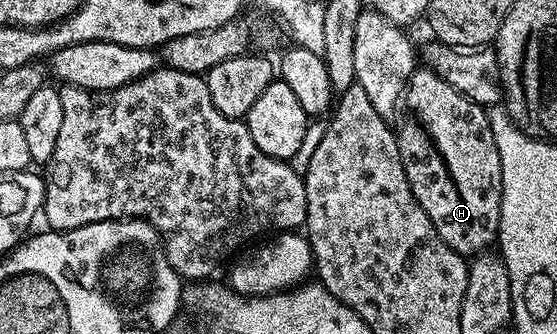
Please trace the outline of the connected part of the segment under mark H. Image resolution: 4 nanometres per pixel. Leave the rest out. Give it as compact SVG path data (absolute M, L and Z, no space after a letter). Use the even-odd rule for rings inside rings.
M418 67L415 68L414 73L410 76L410 82L406 85L406 92L402 94L400 112L396 117L396 136L398 138L398 150L402 156L402 162L404 163L404 171L408 175L408 183L416 195L420 207L424 207L428 219L432 219L432 227L436 227L440 239L444 239L444 243L448 243L448 247L452 247L452 251L456 251L463 255L477 255L483 251L489 250L491 246L495 244L498 236L500 207L502 206L502 168L500 167L500 151L496 151L496 139L492 139L489 112L487 112L483 106L477 105L472 99L460 95L460 91L456 91L456 87L452 87L452 83L448 83L438 73L433 73L432 70L425 67Z

